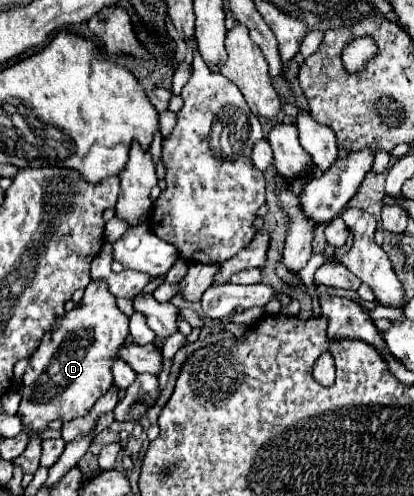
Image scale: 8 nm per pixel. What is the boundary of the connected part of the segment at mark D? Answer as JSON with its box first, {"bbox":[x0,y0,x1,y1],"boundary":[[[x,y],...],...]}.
{"bbox":[19,280,129,432],"boundary":[[[91,280],[83,300],[65,316],[59,316],[55,328],[43,336],[41,346],[29,358],[23,374],[23,398],[19,416],[23,428],[37,432],[47,430],[51,420],[69,422],[87,416],[93,404],[107,392],[113,382],[111,366],[115,352],[129,334],[129,318],[117,308],[105,280]]]}

